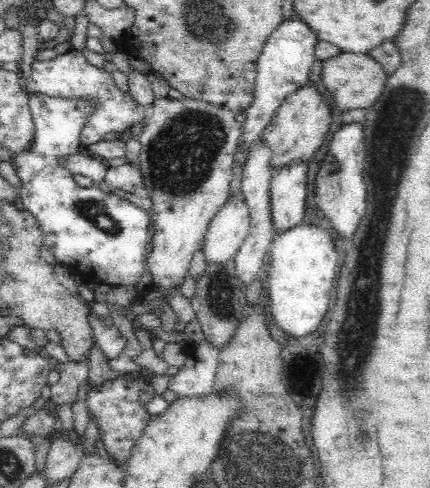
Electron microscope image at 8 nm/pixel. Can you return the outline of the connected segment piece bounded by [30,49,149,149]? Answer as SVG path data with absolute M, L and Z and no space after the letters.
M70 49L66 54L56 54L53 59L47 56L36 59L31 64L30 85L36 92L51 98L91 100L91 104L95 104L94 112L90 114L86 126L81 131L80 144L86 149L90 144L100 142L105 134L122 134L132 126L140 124L149 115L149 109L133 101L128 92L120 91L110 75L108 67L98 69L86 61L82 52Z

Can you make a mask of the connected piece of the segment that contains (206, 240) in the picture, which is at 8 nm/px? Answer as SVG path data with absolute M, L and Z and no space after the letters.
M243 195L238 200L227 201L208 225L203 238L203 245L201 246L201 251L207 264L226 264L233 260L238 254L240 246L246 240L246 236L250 232L251 218L250 211L245 201L242 200L244 200Z

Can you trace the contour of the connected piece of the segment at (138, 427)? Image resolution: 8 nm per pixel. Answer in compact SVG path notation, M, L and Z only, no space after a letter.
M118 376L114 380L100 383L86 392L84 406L91 420L97 420L98 438L108 451L109 458L118 468L123 468L129 459L134 444L139 440L143 429L152 415L146 409L146 404L154 398L152 385L144 380L136 380L129 376Z

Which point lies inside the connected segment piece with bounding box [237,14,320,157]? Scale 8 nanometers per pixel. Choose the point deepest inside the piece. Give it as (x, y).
(283, 66)

